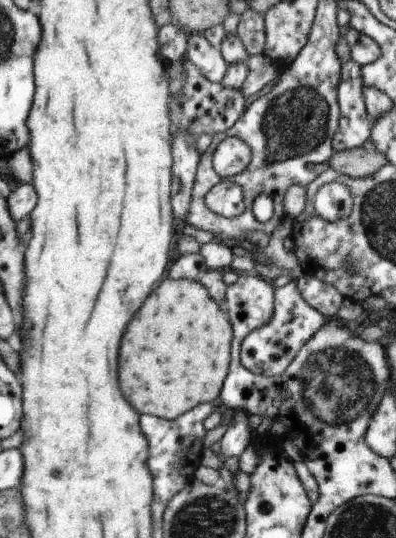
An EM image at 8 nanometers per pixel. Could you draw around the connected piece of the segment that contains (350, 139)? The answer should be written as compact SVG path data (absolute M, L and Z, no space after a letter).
M350 60L342 66L340 84L338 84L340 120L332 140L334 152L360 148L366 140L370 140L372 120L368 116L362 90L364 86L360 78L360 66Z

